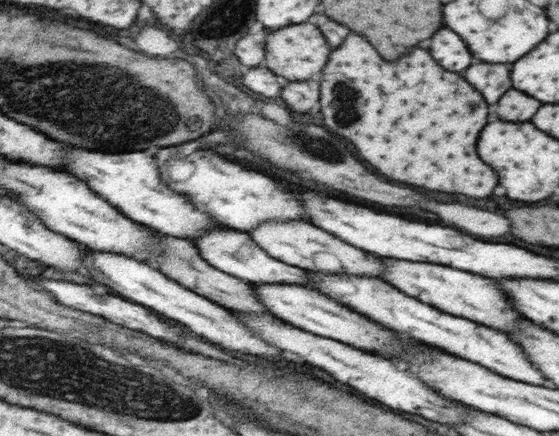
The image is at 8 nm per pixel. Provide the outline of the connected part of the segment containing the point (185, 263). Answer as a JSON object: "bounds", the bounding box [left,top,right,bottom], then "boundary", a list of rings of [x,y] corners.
{"bounds":[158,235,274,319],"boundary":[[[160,235],[160,241],[162,241],[162,257],[158,257],[158,269],[162,273],[166,273],[168,277],[176,279],[180,285],[186,285],[190,287],[192,291],[200,293],[202,297],[218,303],[220,307],[226,307],[226,309],[234,309],[234,311],[242,311],[242,313],[260,313],[260,315],[270,315],[270,319],[274,319],[274,315],[270,311],[266,311],[266,307],[262,303],[258,303],[254,291],[250,289],[248,283],[236,279],[236,277],[230,277],[222,271],[216,271],[214,267],[206,265],[202,259],[200,259],[200,253],[198,253],[198,247],[194,247],[192,241],[186,241],[186,239],[178,239],[178,237],[166,237],[166,235]]]}

